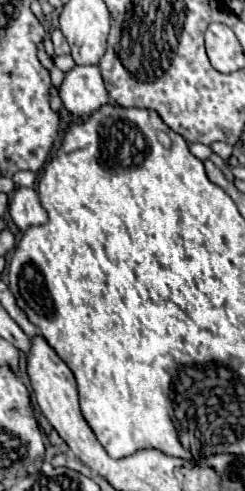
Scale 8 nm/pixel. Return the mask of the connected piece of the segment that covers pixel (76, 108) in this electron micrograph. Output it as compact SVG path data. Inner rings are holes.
M76 65L64 73L60 99L74 115L90 115L110 101L98 65Z

